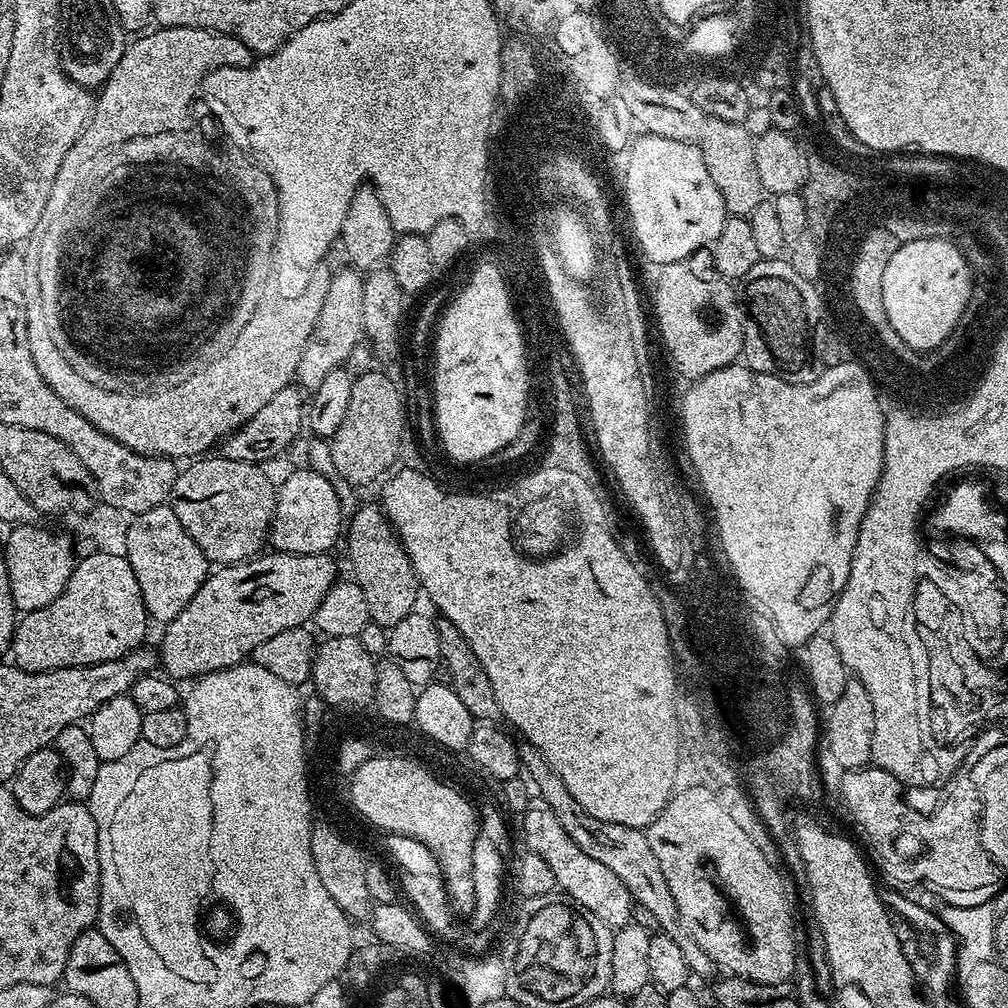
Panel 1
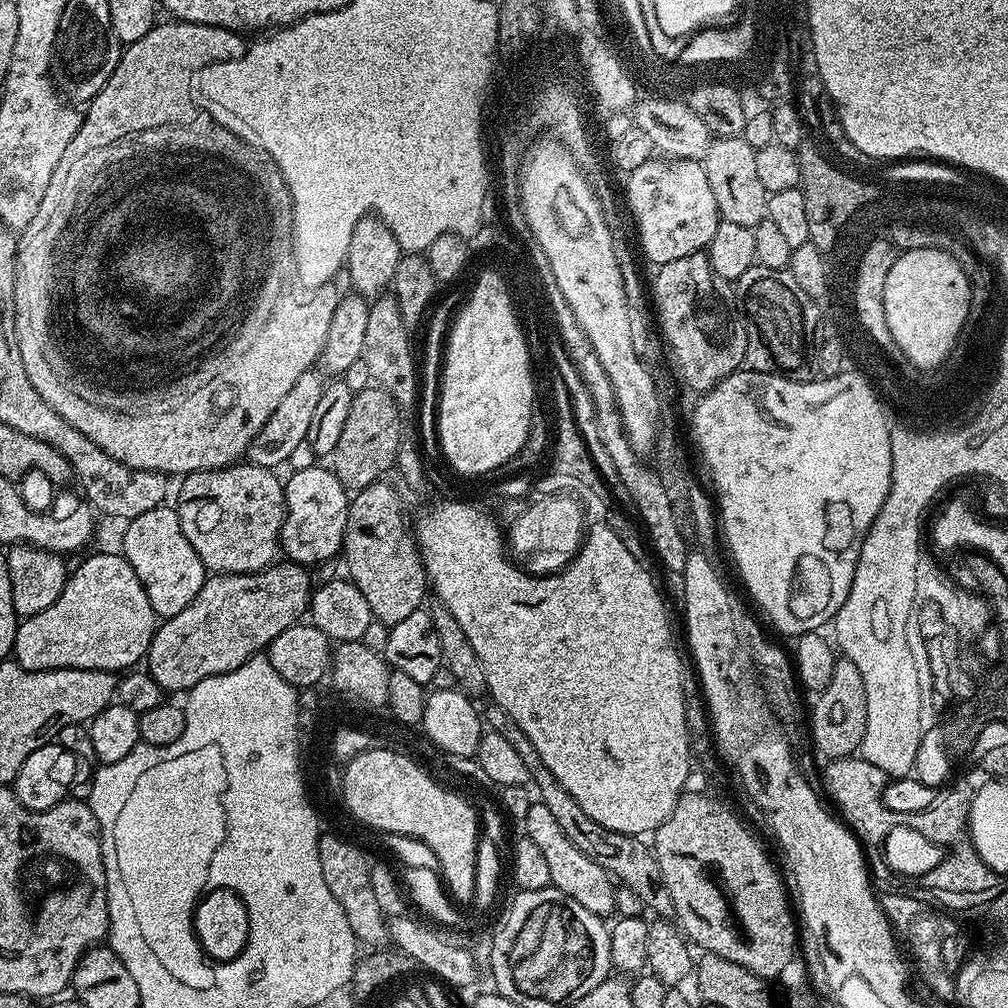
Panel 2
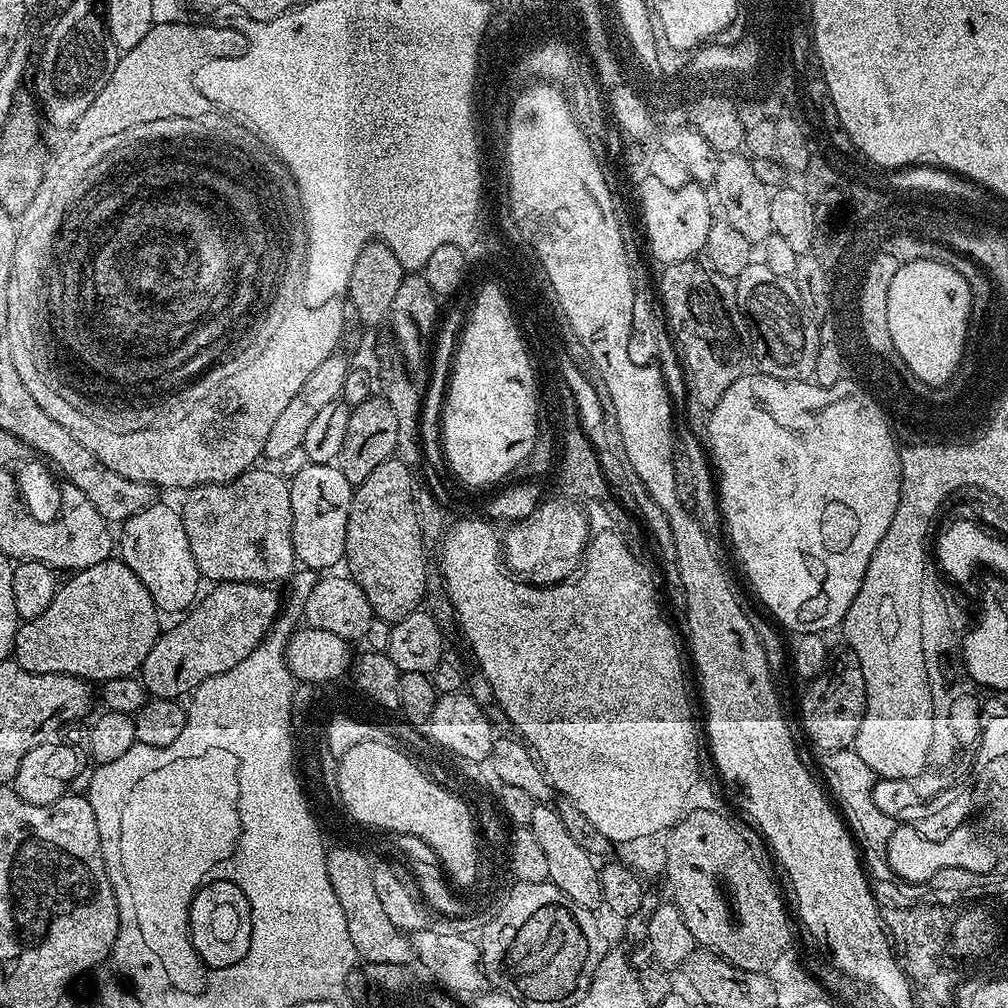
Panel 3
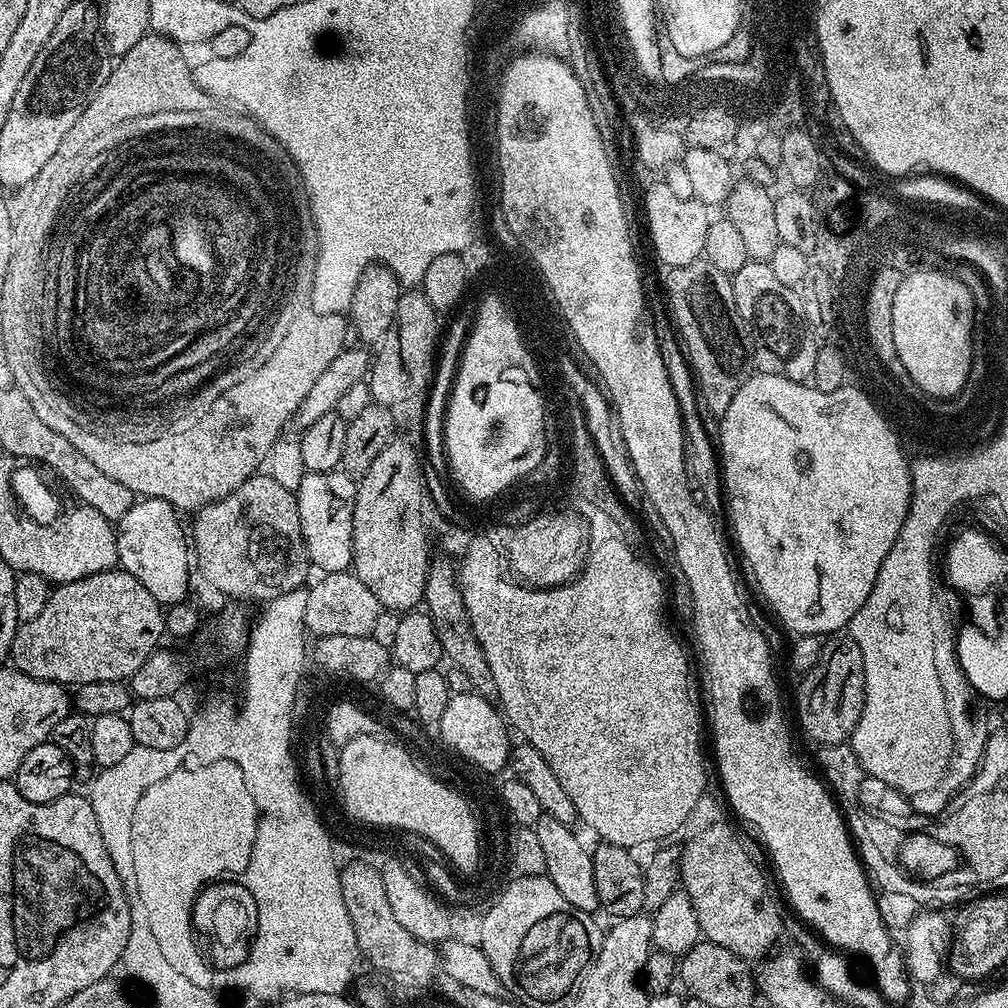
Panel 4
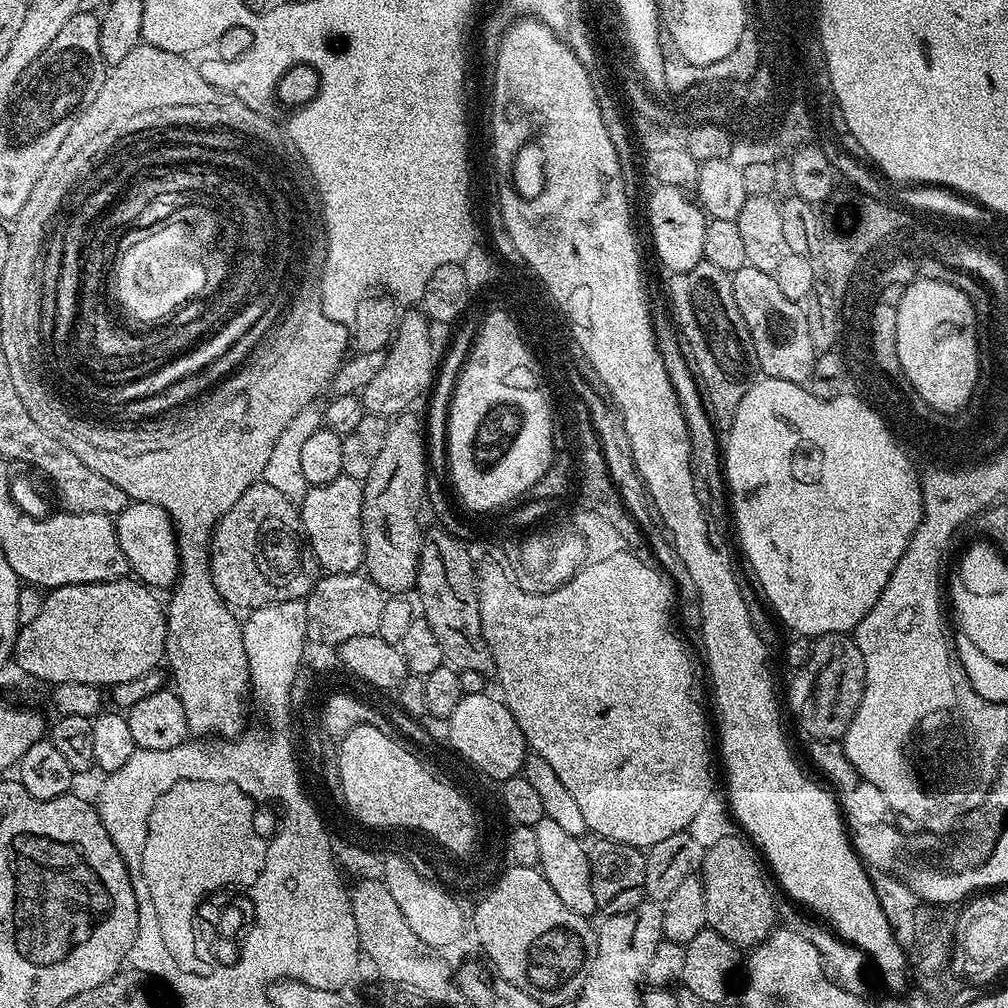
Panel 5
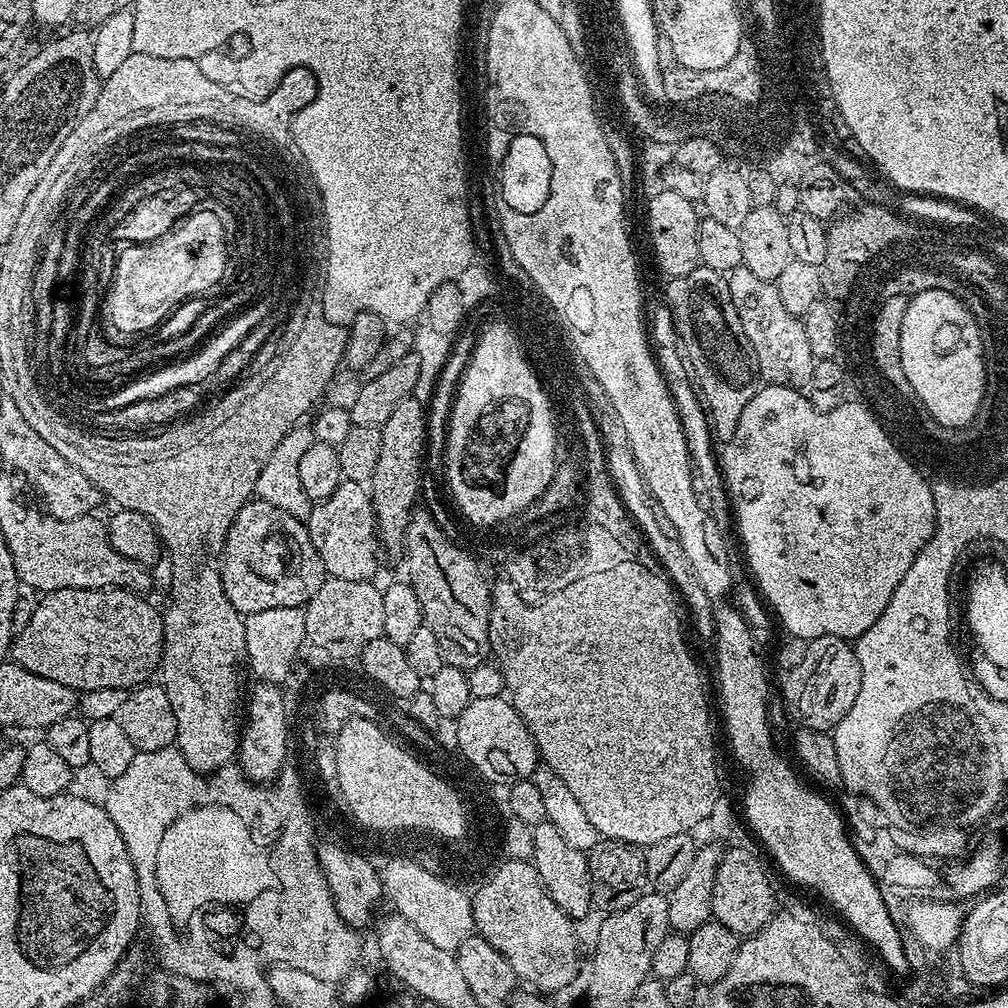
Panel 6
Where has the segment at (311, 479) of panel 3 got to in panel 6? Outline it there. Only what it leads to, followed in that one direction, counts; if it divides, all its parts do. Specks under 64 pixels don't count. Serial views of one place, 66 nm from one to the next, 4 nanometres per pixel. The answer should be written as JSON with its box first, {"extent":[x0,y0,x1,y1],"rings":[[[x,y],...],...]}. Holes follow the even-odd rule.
{"extent":[306,480,382,582],"rings":[[[341,480],[330,498],[313,503],[306,523],[310,542],[314,542],[314,550],[318,550],[318,558],[322,558],[322,566],[329,577],[355,582],[371,581],[375,577],[380,568],[382,545],[372,493],[365,485]]]}

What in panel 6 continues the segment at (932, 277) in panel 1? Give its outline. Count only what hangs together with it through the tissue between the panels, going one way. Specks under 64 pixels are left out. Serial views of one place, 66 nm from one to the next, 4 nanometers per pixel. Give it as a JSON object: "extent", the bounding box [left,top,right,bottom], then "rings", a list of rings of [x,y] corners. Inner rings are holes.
{"extent":[902,289,985,430],"rings":[[[936,289],[922,290],[920,300],[914,302],[913,308],[907,312],[902,325],[902,370],[906,370],[906,382],[910,382],[910,386],[914,386],[914,394],[919,398],[922,406],[931,414],[931,416],[940,423],[941,427],[947,430],[964,430],[968,428],[972,420],[979,414],[980,404],[983,402],[985,394],[985,356],[983,352],[983,339],[980,337],[979,327],[973,326],[962,314],[960,304],[956,300],[951,299],[951,294],[944,295],[944,291]]]}

